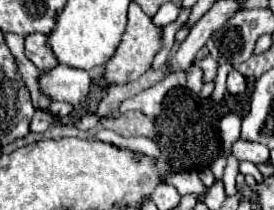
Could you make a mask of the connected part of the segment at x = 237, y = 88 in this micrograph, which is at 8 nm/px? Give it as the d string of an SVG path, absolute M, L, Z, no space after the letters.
M232 70L232 72L228 74L226 86L228 86L228 92L230 92L230 94L242 94L242 92L246 90L246 80L244 80L244 76L242 76L238 70Z

